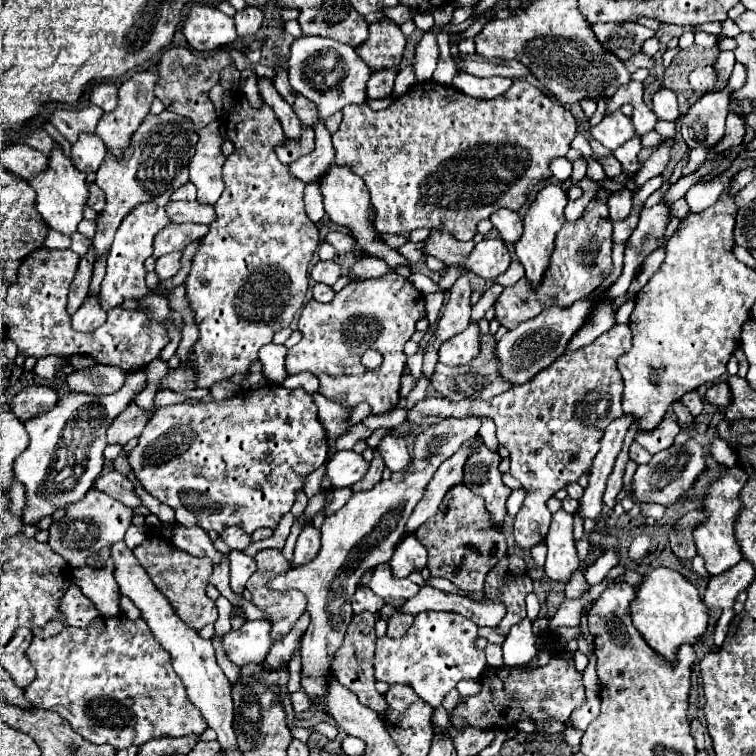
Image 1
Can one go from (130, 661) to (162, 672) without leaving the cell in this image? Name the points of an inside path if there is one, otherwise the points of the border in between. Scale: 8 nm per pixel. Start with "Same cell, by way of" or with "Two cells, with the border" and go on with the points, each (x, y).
Same cell, by way of (147, 668)

